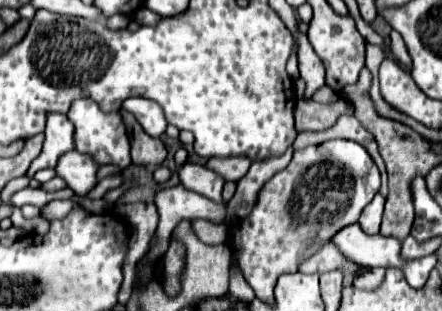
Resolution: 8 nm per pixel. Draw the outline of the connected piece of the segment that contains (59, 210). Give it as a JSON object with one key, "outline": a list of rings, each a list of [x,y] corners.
{"outline":[[[68,199],[68,201],[50,201],[50,203],[46,203],[46,205],[40,209],[40,215],[42,215],[44,219],[48,219],[48,221],[60,219],[60,217],[66,217],[76,205],[78,205],[78,203],[72,201],[72,199]]]}

